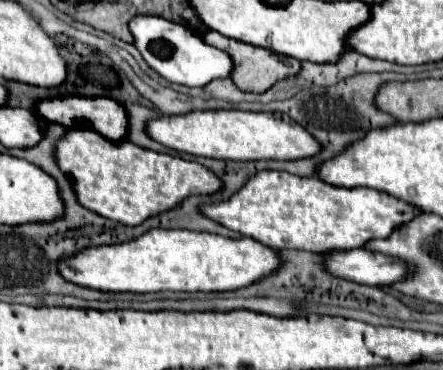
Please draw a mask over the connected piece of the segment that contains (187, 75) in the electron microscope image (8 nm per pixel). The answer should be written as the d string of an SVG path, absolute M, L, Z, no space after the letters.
M135 17L129 27L135 35L135 47L141 51L143 59L171 83L187 87L205 87L215 79L227 79L233 71L233 59L225 51L207 45L201 35L179 23L161 17Z

